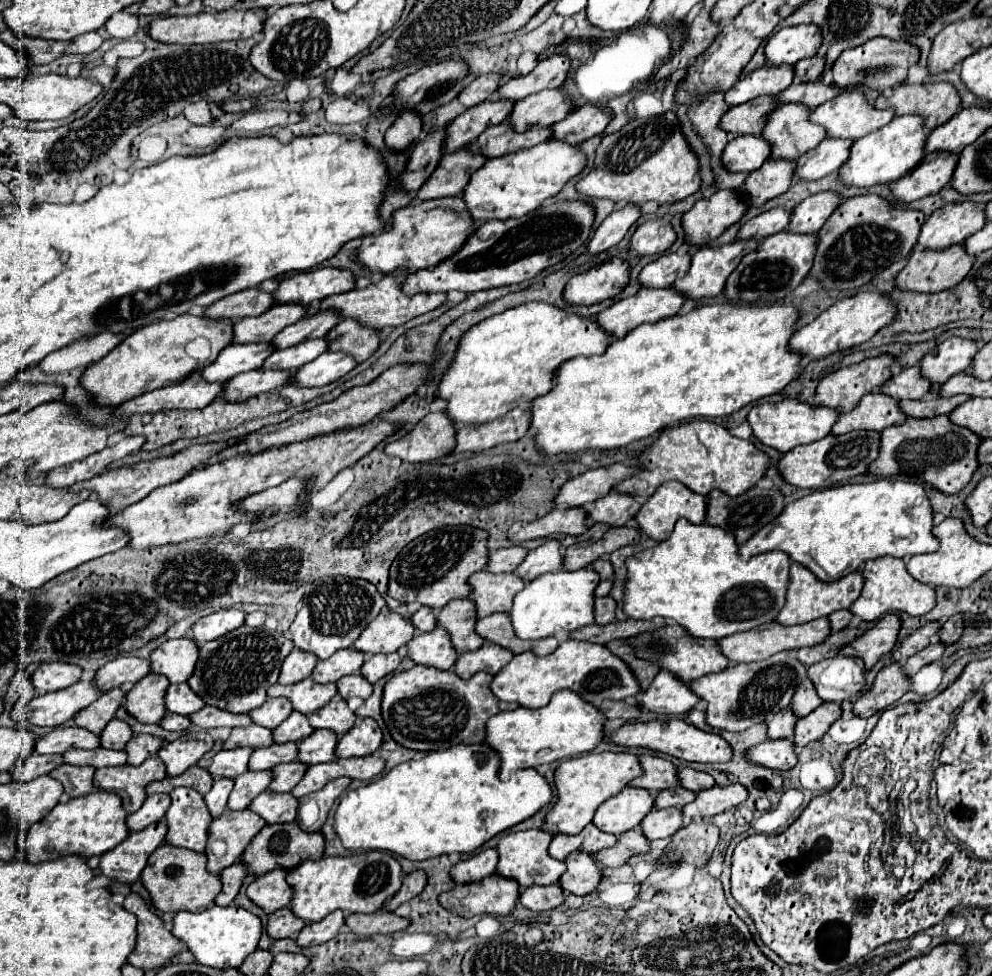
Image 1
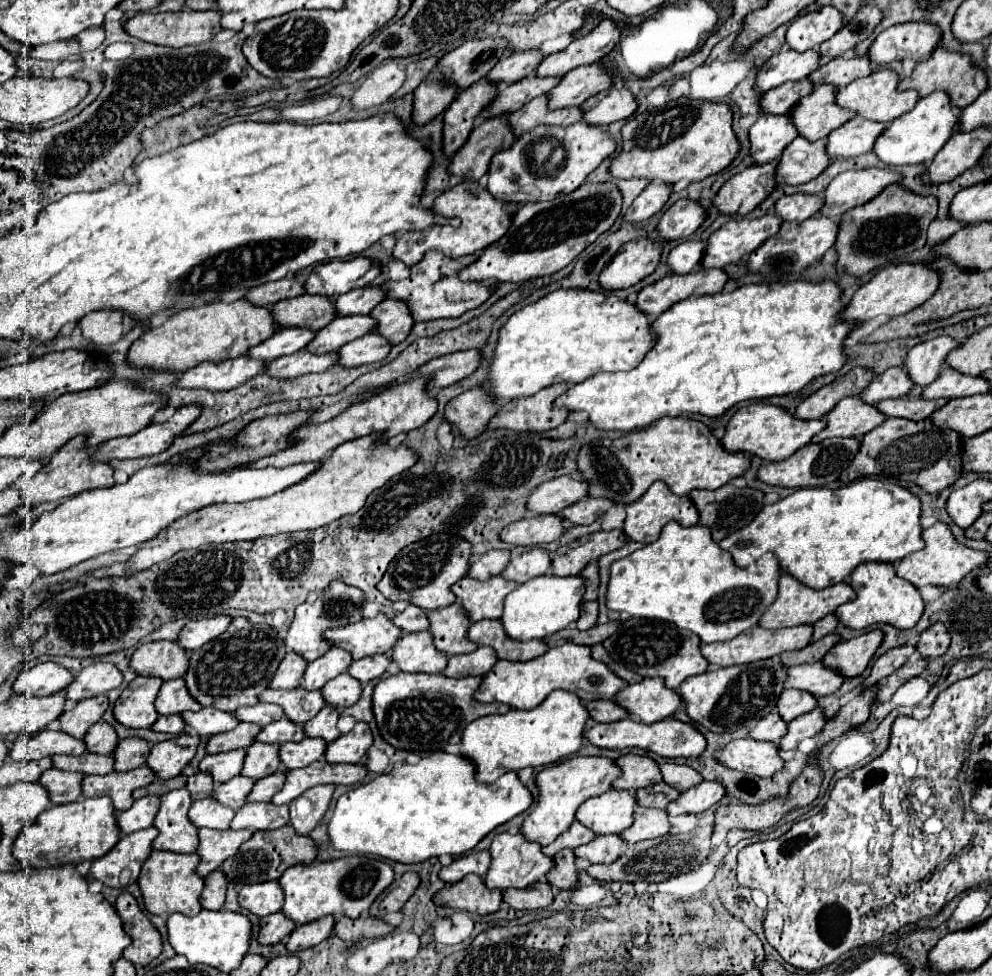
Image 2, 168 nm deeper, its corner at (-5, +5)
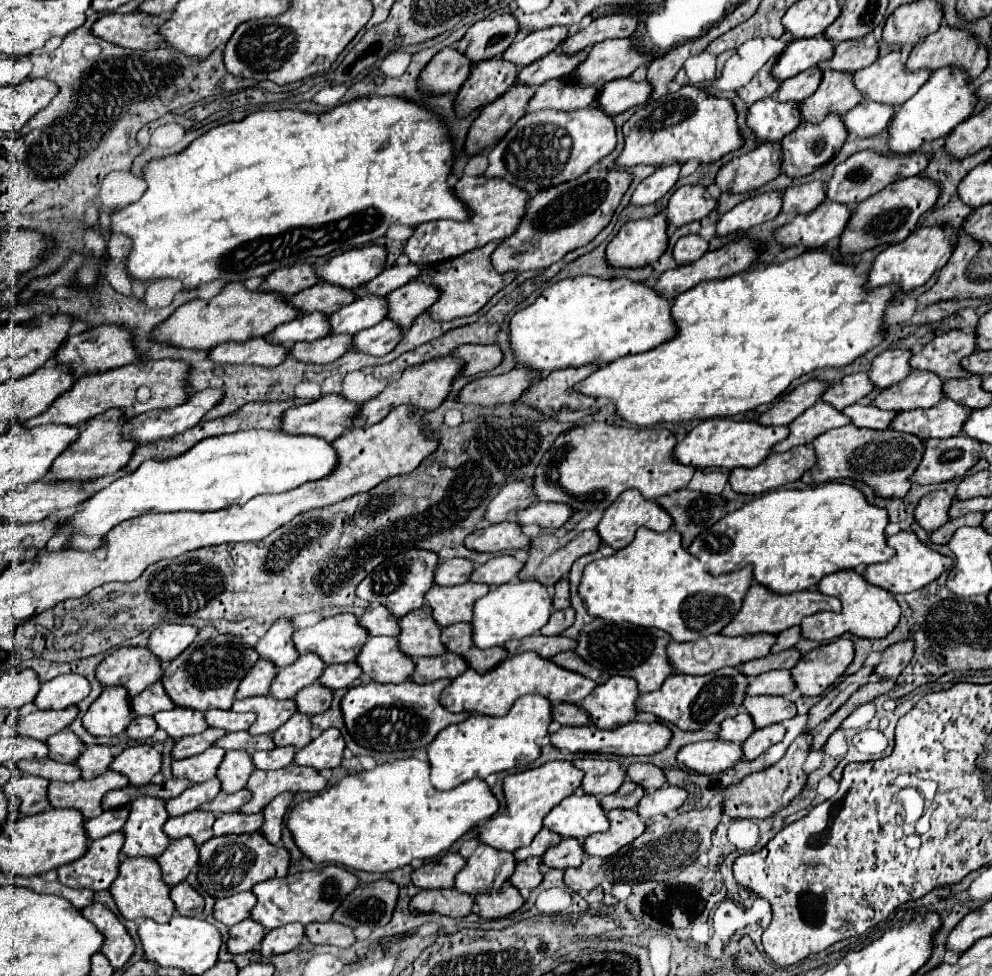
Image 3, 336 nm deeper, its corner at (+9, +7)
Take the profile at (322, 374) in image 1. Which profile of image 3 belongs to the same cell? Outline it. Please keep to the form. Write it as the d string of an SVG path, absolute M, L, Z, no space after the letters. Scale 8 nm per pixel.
M382 320L372 328L366 328L354 334L354 350L370 356L384 356L388 354L402 338L402 330L392 324L390 320Z

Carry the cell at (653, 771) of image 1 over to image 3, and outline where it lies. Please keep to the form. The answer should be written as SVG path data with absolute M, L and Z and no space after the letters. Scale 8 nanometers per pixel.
M584 758L584 760L576 760L574 766L584 770L584 774L586 774L582 780L582 790L586 794L594 794L594 796L612 794L626 780L626 772L622 770L620 762L616 762L616 760Z

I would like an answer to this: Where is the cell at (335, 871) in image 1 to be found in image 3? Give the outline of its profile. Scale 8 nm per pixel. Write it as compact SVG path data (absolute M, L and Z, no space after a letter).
M328 864L308 872L298 872L286 878L270 878L258 882L252 888L258 898L258 904L252 910L252 918L258 920L266 930L280 928L290 922L300 922L300 924L328 922L332 920L332 914L342 904L342 900L358 886L360 886L358 876L338 864Z

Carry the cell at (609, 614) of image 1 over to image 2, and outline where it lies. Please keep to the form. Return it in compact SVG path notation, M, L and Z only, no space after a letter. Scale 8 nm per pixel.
M586 602L586 604L582 604L580 618L576 620L576 628L588 630L596 624L596 618L598 618L598 602Z

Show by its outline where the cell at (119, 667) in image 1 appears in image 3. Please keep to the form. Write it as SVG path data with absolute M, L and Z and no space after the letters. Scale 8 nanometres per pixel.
M62 674L40 686L36 704L40 710L62 710L78 704L90 694L90 682L82 674Z

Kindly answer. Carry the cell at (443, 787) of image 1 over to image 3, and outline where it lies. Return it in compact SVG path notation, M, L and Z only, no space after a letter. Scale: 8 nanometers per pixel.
M418 758L394 760L370 772L358 772L304 800L288 814L288 828L314 864L342 864L366 872L390 872L414 858L434 858L462 838L480 820L492 818L500 802L482 778L452 790L436 790L430 782L430 762Z

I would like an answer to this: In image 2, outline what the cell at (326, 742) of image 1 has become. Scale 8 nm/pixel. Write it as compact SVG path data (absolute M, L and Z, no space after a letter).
M304 738L302 742L286 742L280 746L280 762L286 768L304 768L324 756L326 742L320 738Z

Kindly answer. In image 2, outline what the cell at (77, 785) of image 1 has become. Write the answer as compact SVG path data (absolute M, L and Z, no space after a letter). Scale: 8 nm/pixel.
M48 770L40 776L40 784L46 786L50 802L60 806L60 804L70 804L76 802L82 794L80 784L82 784L82 774L76 772L62 772L62 770Z

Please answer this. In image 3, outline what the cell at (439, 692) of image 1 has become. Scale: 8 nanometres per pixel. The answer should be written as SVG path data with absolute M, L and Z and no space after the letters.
M444 678L430 684L414 684L412 680L406 680L402 684L368 682L354 686L342 698L346 728L360 746L370 750L396 752L426 748L448 724L458 724L470 716L470 712L452 714L440 704L440 694L448 684L450 680Z

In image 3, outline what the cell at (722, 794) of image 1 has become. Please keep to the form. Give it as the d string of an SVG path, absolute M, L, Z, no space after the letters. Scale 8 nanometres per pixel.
M666 784L654 792L646 792L644 800L638 804L638 814L642 820L654 818L658 814L668 814L670 810L678 810L688 800L688 790L684 786Z

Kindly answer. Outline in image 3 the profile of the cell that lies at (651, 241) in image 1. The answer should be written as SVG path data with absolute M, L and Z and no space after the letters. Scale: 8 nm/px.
M704 186L678 188L666 206L666 224L680 228L684 224L702 220L716 208L716 198Z

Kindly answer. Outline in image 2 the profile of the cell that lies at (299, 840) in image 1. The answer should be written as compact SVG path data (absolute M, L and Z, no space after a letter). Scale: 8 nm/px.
M282 826L280 830L254 832L254 836L240 846L240 850L222 864L222 872L228 882L238 886L244 884L260 884L268 880L278 880L280 874L298 864L312 864L316 860L316 844L308 836L298 836L290 826Z

